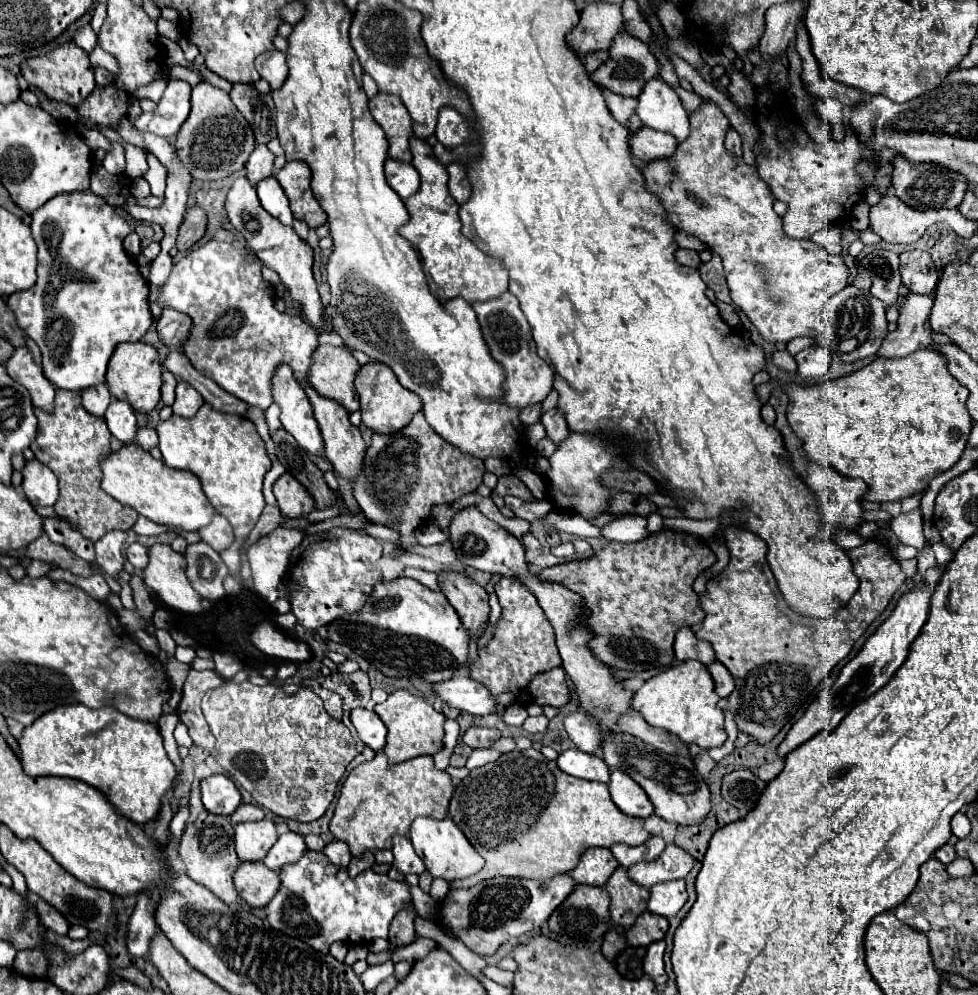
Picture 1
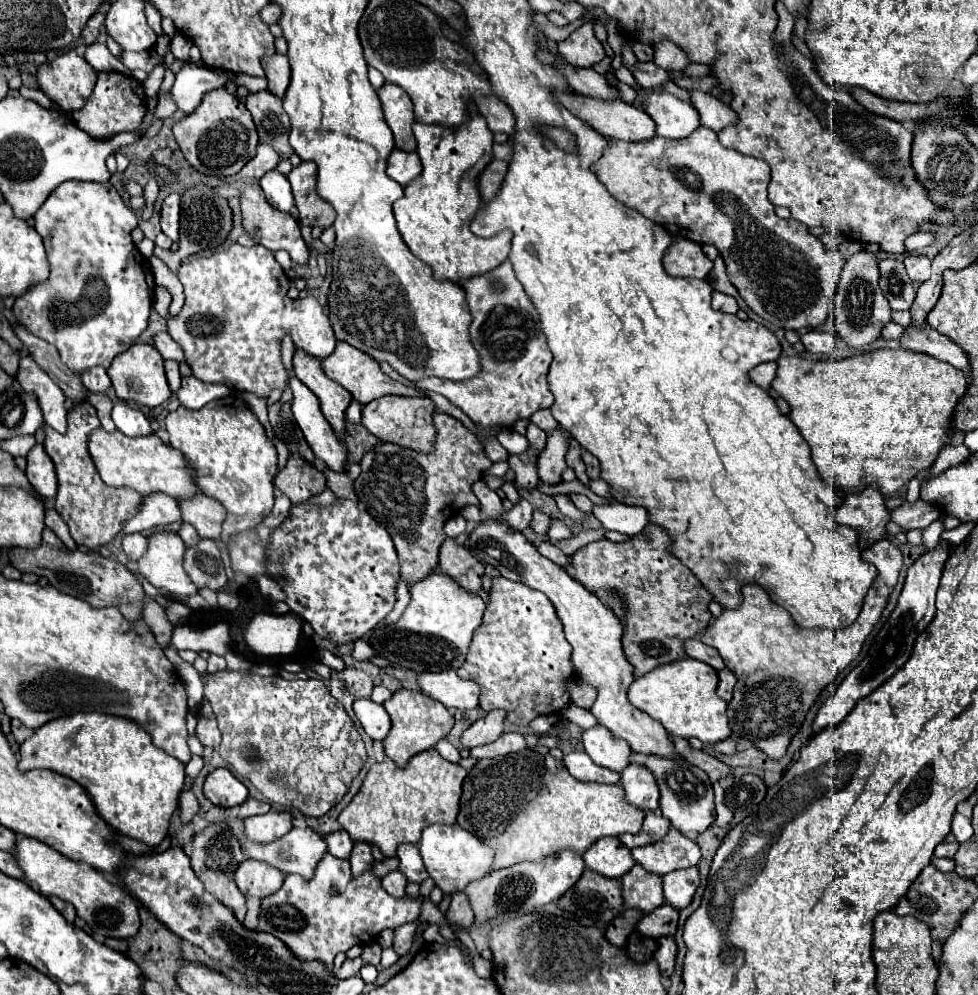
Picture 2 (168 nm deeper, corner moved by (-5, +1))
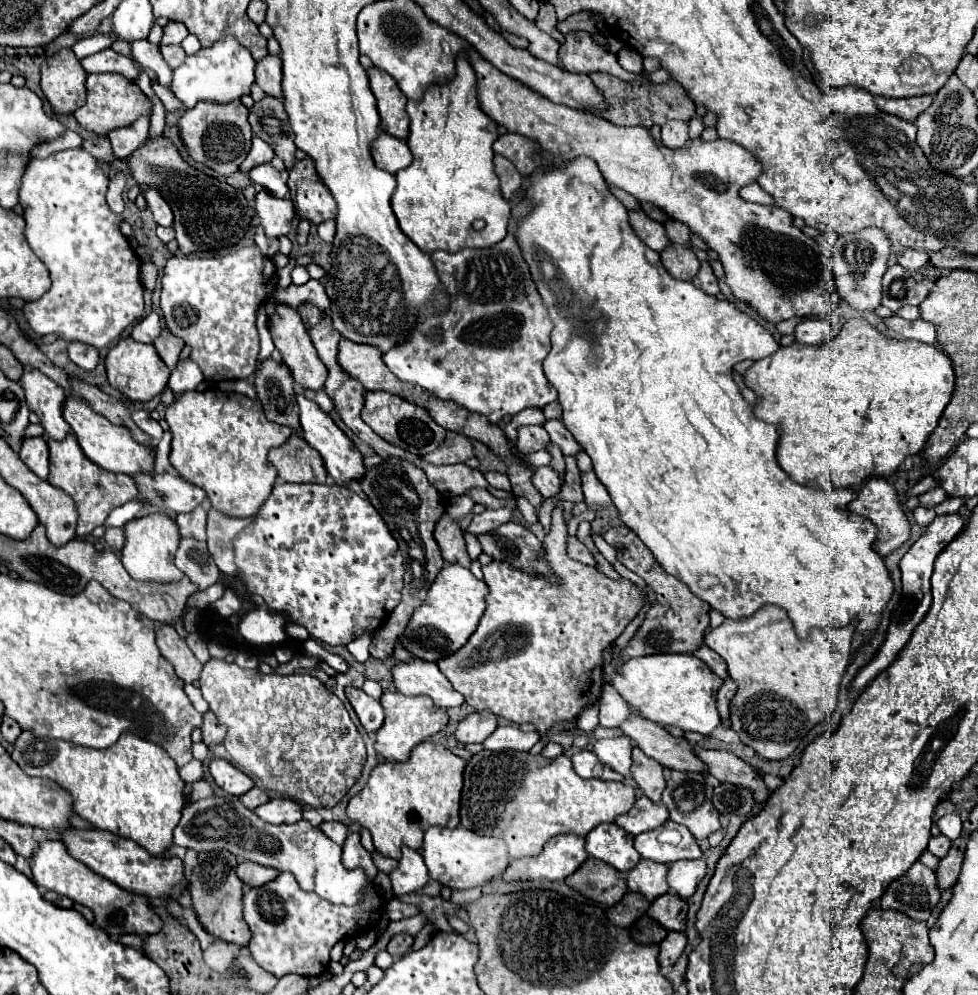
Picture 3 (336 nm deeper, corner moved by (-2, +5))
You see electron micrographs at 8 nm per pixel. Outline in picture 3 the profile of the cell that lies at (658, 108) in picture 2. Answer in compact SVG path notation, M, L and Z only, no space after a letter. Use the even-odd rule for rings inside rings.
M668 122L666 126L662 126L662 144L666 148L678 150L682 146L686 146L688 140L688 122Z

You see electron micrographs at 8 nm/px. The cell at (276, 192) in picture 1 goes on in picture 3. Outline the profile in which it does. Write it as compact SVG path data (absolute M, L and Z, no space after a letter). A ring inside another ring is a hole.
M262 164L262 166L254 166L250 172L248 172L250 180L254 184L258 184L260 188L264 188L266 192L278 196L278 198L288 198L288 186L282 178L282 174L272 166L272 164Z

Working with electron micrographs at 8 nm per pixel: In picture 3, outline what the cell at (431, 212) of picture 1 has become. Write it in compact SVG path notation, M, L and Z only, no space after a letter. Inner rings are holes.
M460 52L456 58L456 74L450 82L428 86L422 100L408 100L406 112L410 116L410 138L406 140L414 160L412 166L396 172L396 192L392 194L392 210L398 218L400 230L426 254L434 250L458 252L462 248L486 248L498 244L508 234L510 202L506 202L498 190L498 178L494 174L494 150L492 144L498 138L496 122L488 118L478 104L476 74L470 66L468 54ZM484 220L484 230L474 230L472 222Z

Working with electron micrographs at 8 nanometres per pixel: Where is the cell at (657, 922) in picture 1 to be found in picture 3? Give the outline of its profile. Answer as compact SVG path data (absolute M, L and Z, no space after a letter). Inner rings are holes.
M662 894L650 904L648 910L650 918L658 920L662 926L668 930L686 930L686 914L688 914L688 904L676 894Z

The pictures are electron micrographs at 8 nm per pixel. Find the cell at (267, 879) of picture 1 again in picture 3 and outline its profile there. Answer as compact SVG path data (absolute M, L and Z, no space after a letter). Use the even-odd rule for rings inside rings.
M244 860L244 862L238 864L236 874L248 886L264 886L266 882L270 882L270 880L274 880L278 876L278 870L262 866L262 864L256 864L256 862Z

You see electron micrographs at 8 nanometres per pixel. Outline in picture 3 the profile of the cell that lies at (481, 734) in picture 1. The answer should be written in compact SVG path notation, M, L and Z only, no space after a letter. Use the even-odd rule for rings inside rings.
M482 710L482 712L474 712L470 716L466 716L458 728L456 728L456 740L460 744L474 744L474 742L484 742L494 730L496 730L498 722L496 716L490 710Z

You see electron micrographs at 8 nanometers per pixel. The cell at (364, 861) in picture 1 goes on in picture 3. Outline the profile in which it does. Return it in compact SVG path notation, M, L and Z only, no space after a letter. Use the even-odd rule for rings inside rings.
M350 832L344 840L342 846L342 862L346 868L358 868L362 866L366 870L366 874L370 874L370 878L376 876L378 868L374 866L370 852L360 844L360 834L358 832Z

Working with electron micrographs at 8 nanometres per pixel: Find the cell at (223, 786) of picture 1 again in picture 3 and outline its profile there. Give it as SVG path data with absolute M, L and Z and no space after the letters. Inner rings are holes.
M220 758L218 760L212 760L210 772L214 776L214 782L222 790L226 790L228 794L242 796L250 788L254 788L254 780L250 776L246 776L244 772L240 772L236 766L232 766L228 760L220 760Z

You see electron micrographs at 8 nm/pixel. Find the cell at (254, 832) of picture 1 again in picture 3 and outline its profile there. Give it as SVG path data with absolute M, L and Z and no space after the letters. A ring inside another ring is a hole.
M272 798L254 812L270 824L294 824L302 820L302 806L290 798Z

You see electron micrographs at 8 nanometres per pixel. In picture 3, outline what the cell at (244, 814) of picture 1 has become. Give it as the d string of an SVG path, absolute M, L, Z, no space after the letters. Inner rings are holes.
M254 786L254 788L252 788L252 790L248 790L244 796L240 796L240 800L244 802L244 806L246 806L246 808L254 810L254 808L258 808L260 804L266 804L266 802L270 800L270 796L268 796L268 792L266 792L264 788Z

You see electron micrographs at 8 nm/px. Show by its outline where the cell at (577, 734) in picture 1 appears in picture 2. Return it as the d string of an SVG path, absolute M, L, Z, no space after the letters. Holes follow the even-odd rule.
M601 724L583 730L581 742L595 764L601 764L615 772L621 772L629 764L631 758L629 744L621 742L619 738L613 738L613 734L609 734L609 730Z

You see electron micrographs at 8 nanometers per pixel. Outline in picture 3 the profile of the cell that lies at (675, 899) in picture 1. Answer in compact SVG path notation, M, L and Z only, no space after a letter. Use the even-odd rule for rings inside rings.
M678 860L670 864L668 870L668 884L670 892L678 894L682 900L688 900L694 892L700 880L706 876L706 862L700 860Z

